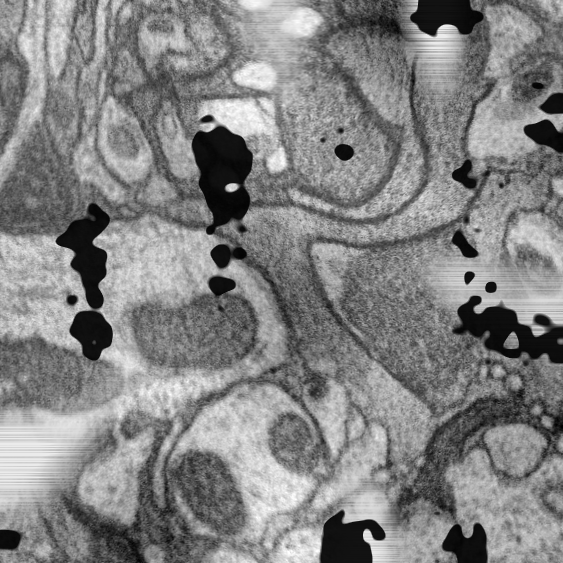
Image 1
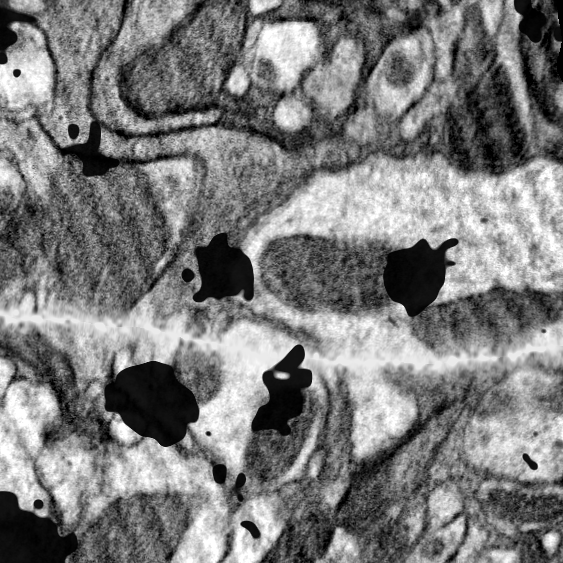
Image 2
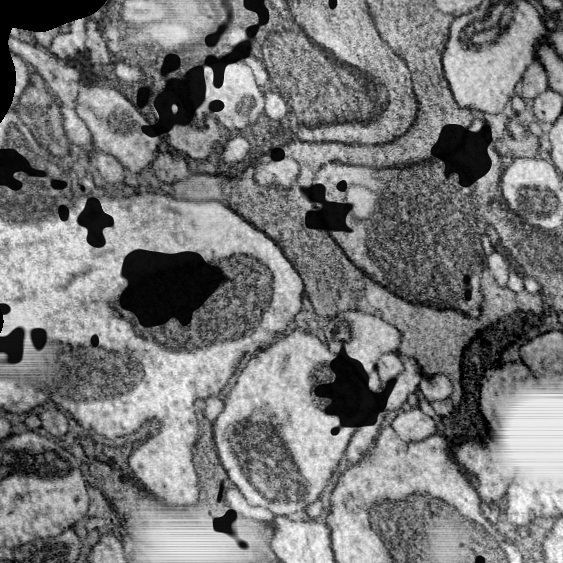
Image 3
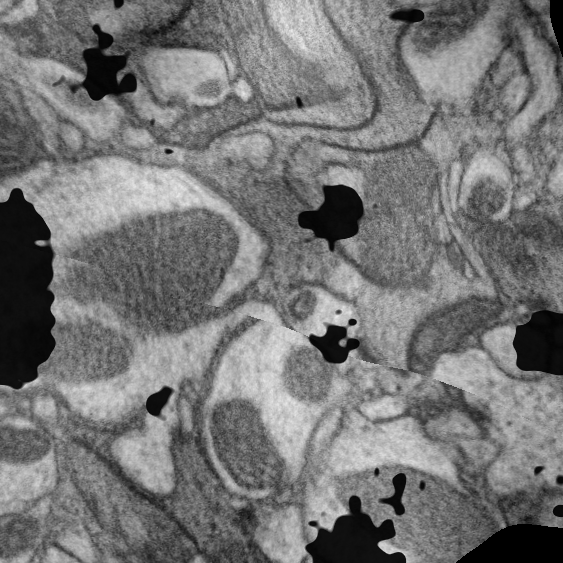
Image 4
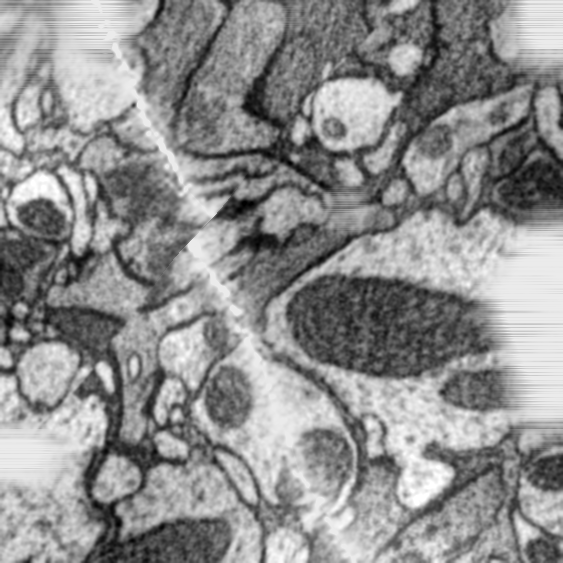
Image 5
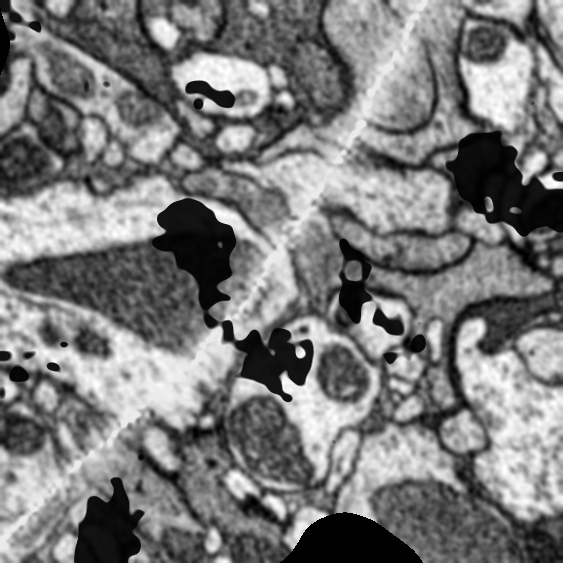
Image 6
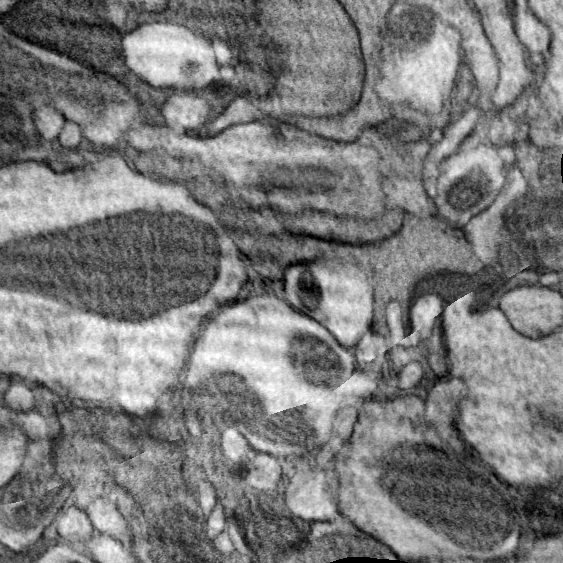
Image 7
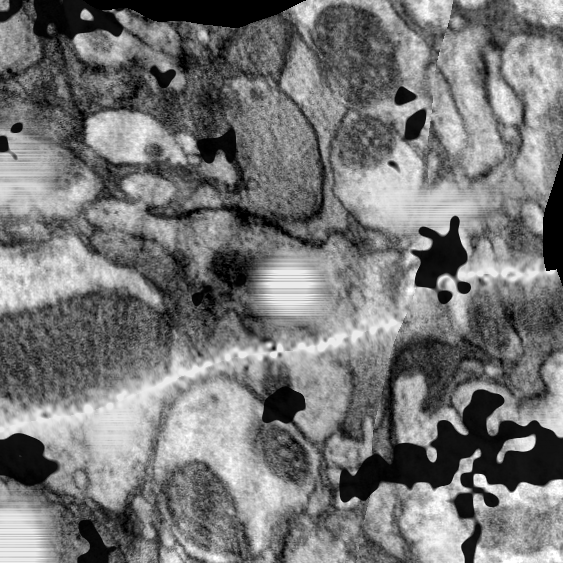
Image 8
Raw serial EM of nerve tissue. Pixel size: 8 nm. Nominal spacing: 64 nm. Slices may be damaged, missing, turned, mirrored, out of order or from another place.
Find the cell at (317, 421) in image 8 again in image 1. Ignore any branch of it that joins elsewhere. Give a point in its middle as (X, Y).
(328, 401)

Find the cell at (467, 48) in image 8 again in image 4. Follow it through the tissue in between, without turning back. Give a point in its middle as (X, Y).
(542, 60)

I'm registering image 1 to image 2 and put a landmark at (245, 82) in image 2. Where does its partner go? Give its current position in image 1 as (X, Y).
(268, 159)

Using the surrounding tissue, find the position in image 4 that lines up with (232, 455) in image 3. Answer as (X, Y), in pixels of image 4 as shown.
(212, 442)

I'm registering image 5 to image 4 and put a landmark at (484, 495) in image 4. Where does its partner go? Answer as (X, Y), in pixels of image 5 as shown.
(90, 560)

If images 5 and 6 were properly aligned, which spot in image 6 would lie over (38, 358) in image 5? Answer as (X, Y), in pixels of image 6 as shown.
(559, 340)

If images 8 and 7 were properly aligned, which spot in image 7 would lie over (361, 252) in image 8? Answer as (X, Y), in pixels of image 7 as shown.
(393, 144)

